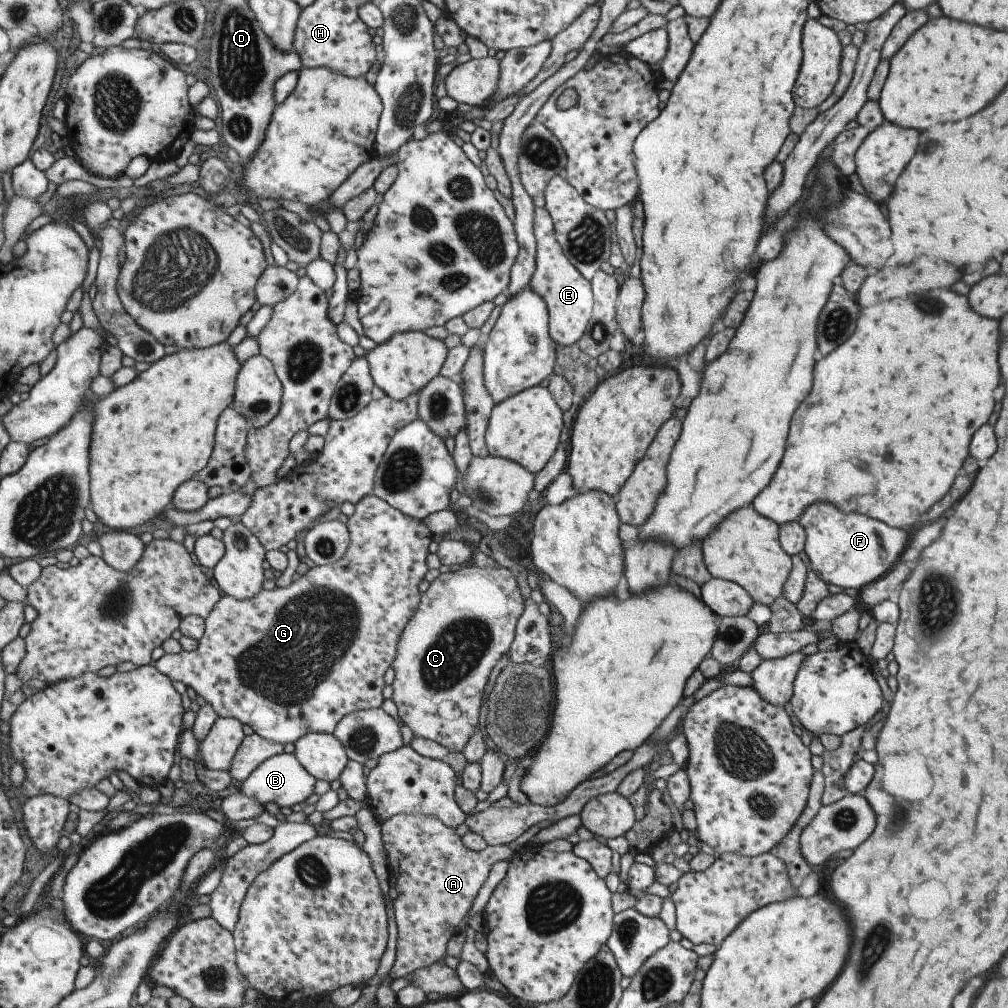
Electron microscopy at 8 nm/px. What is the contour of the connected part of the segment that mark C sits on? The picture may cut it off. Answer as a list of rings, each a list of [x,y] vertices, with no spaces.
[[[472,563],[455,572],[439,573],[421,594],[414,616],[400,635],[393,660],[392,700],[402,718],[416,737],[439,742],[450,752],[463,752],[468,739],[478,728],[478,717],[484,686],[492,668],[507,654],[515,637],[517,618],[522,614],[524,598],[516,577],[509,568],[496,565],[478,567]]]

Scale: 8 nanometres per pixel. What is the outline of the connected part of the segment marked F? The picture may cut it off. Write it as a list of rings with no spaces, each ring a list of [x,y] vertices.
[[[814,503],[809,505],[806,510],[799,516],[798,522],[802,525],[802,528],[806,533],[806,542],[805,542],[805,552],[809,556],[808,560],[810,560],[810,566],[812,566],[812,570],[828,585],[835,584],[838,588],[854,588],[854,590],[860,591],[863,586],[867,584],[871,584],[872,581],[883,577],[894,565],[900,560],[901,555],[905,552],[904,546],[908,544],[908,534],[904,532],[903,528],[890,528],[890,526],[886,526],[884,522],[880,522],[880,520],[872,520],[872,518],[868,518],[868,516],[862,516],[860,513],[856,514],[856,512],[845,513],[841,510],[838,510],[837,507],[832,506],[828,503]]]

